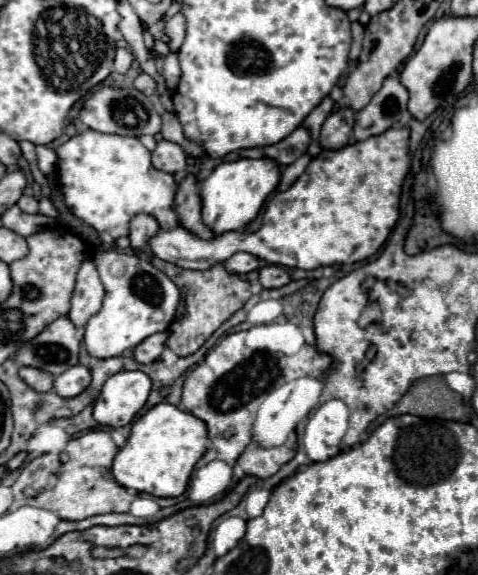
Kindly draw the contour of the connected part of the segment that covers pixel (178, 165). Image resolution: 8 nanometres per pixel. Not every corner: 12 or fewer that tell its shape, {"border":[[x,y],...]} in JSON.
{"border":[[162,140],[152,152],[152,166],[168,174],[186,168],[186,152]]}

